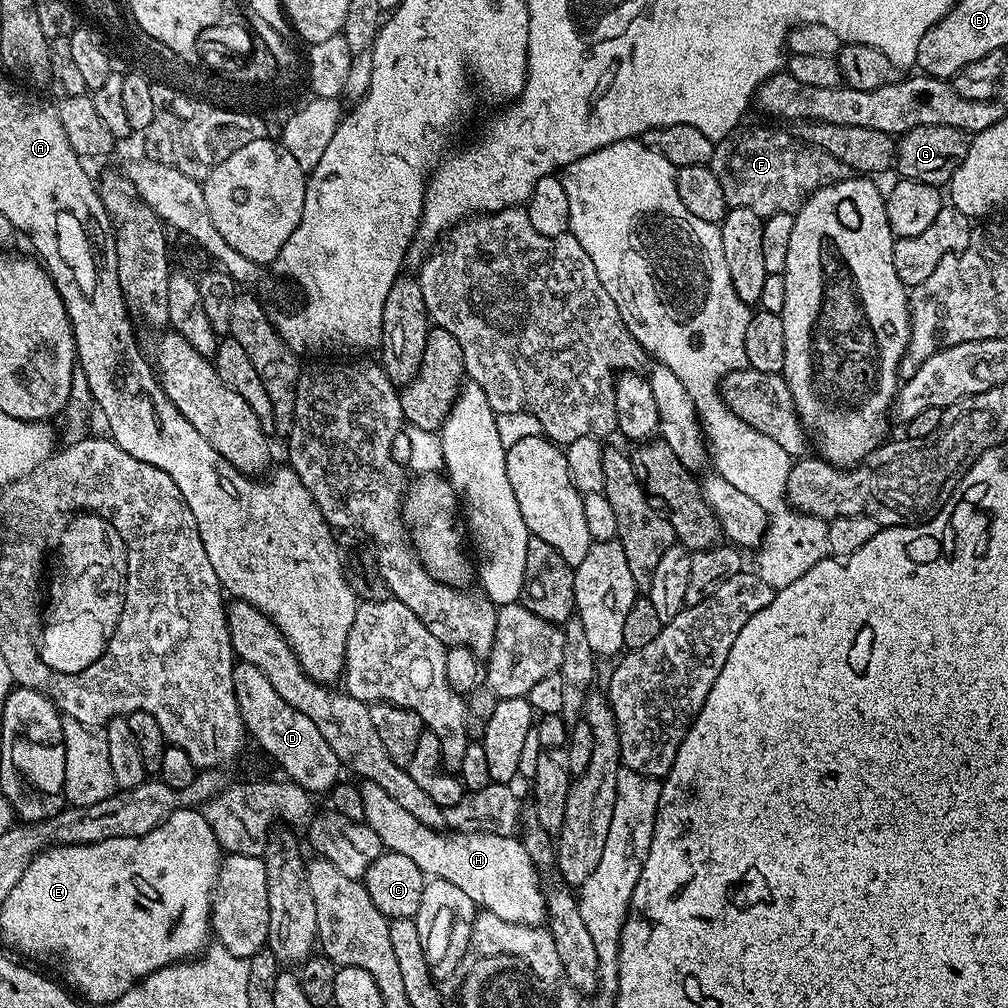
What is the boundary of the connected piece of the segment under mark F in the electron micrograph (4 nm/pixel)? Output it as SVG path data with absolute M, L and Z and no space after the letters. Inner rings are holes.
M747 126L736 129L726 138L717 141L713 145L708 165L714 176L718 178L723 197L726 198L729 207L751 210L763 220L778 213L795 215L804 201L817 189L849 179L852 174L850 168L821 148L805 144L786 132L772 132L768 128L747 128Z

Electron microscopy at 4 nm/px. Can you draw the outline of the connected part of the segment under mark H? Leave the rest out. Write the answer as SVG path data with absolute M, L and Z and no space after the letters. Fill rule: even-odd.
M364 782L359 785L359 790L363 823L378 834L387 851L406 854L406 858L414 861L414 866L418 866L425 877L458 886L458 890L463 890L475 902L477 909L498 914L498 918L505 922L537 926L545 923L548 901L542 888L540 892L541 873L530 854L526 854L521 839L515 835L437 830L423 825L405 807L398 806L382 787Z

